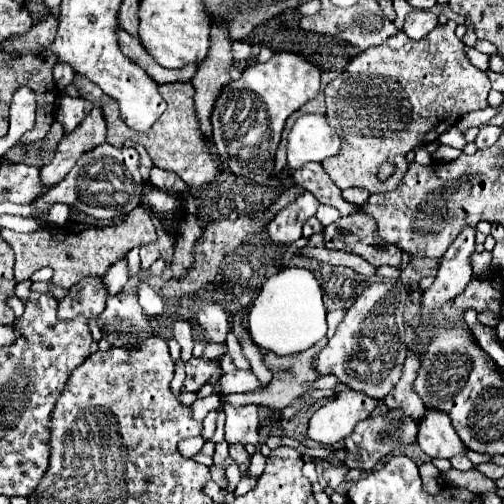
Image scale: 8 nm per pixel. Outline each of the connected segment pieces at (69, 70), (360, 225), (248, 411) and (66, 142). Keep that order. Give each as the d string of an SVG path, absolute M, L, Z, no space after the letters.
M55 63L55 81L57 81L57 87L59 89L65 89L65 85L69 85L75 77L75 71L69 63Z
M365 215L341 217L337 223L325 227L323 237L327 249L353 251L377 267L401 265L401 249L395 245L385 247L385 241L377 233L377 223Z
M231 405L223 407L227 413L227 421L225 421L225 441L229 445L257 445L259 443L259 435L257 435L257 427L259 427L259 405L245 405L241 409L235 409Z
M93 107L93 111L77 125L77 129L59 141L53 161L41 169L45 183L59 183L75 167L81 155L105 143L105 133L107 125L103 111L101 107Z

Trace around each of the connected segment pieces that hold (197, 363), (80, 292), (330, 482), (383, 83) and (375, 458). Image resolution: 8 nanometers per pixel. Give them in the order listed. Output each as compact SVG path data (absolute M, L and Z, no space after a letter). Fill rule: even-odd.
M205 357L189 359L185 363L187 379L183 383L183 391L197 391L217 371L217 365L219 365L219 359L205 359Z
M85 277L77 285L69 287L67 295L59 301L61 319L71 319L77 313L83 313L87 319L101 315L107 303L107 287L101 277Z
M329 465L325 471L323 471L323 479L327 481L327 487L329 489L337 489L343 481L345 481L345 475L349 473L351 469L343 467L343 465Z
M455 21L437 25L427 37L419 41L413 41L403 31L399 31L383 45L359 51L359 55L351 59L347 69L339 71L339 77L331 81L329 89L325 89L327 119L341 139L341 149L335 157L325 159L321 165L339 189L361 187L369 193L391 191L393 187L397 187L401 175L405 173L405 167L409 165L405 161L405 155L409 151L439 139L439 135L445 133L453 123L457 123L461 115L487 107L491 81L485 71L471 65L465 57L463 43L455 35L455 25ZM383 163L393 163L395 167L393 175L387 181L379 181L379 167Z
M399 407L397 411L385 411L385 413L377 413L377 415L369 415L365 421L361 421L355 431L345 439L345 447L349 451L347 459L343 461L343 465L355 469L363 469L363 471L371 471L373 467L377 467L381 463L381 459L385 459L389 453L393 453L399 447L409 447L417 443L417 421L409 415L405 415Z

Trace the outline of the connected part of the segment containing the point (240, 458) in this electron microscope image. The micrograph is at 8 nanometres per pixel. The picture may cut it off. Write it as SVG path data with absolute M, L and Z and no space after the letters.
M229 447L229 455L241 467L249 467L251 463L251 455L245 451L245 447Z

